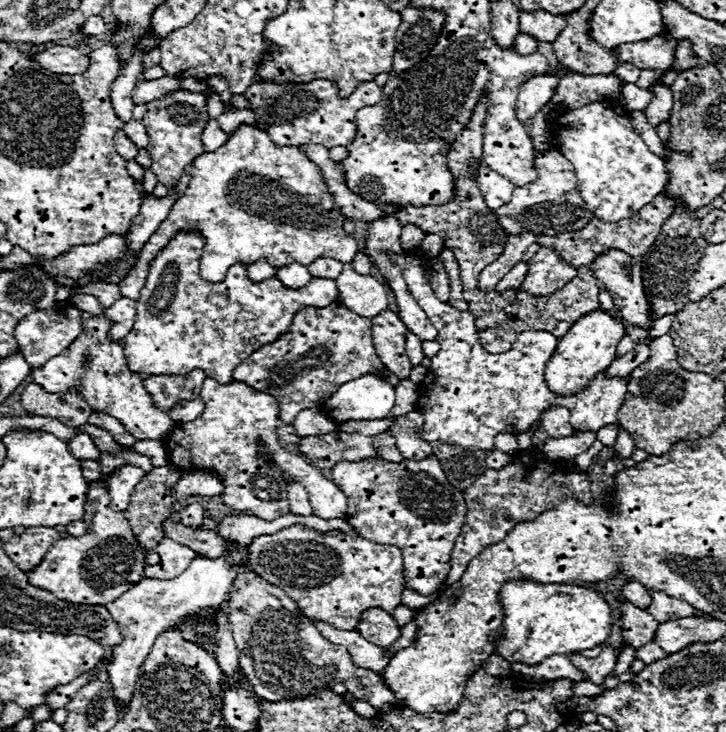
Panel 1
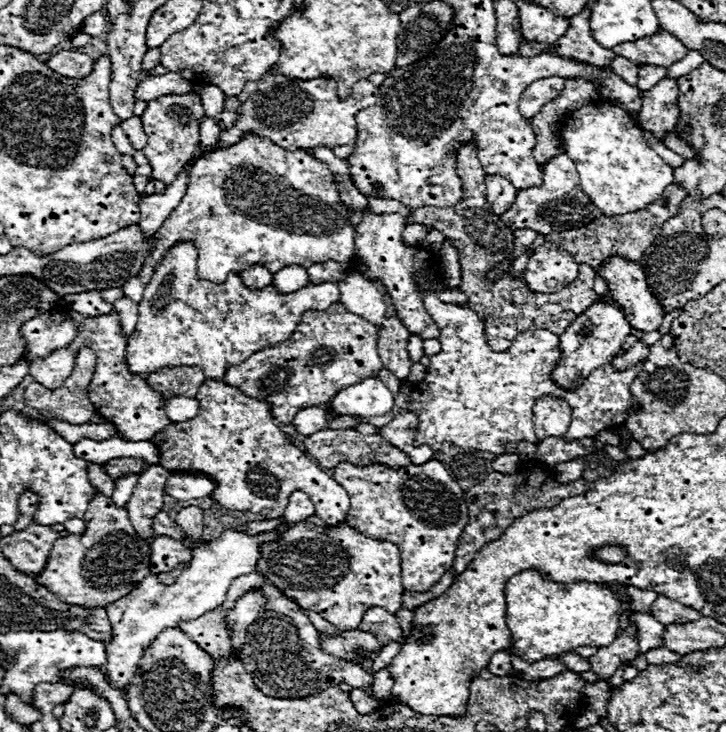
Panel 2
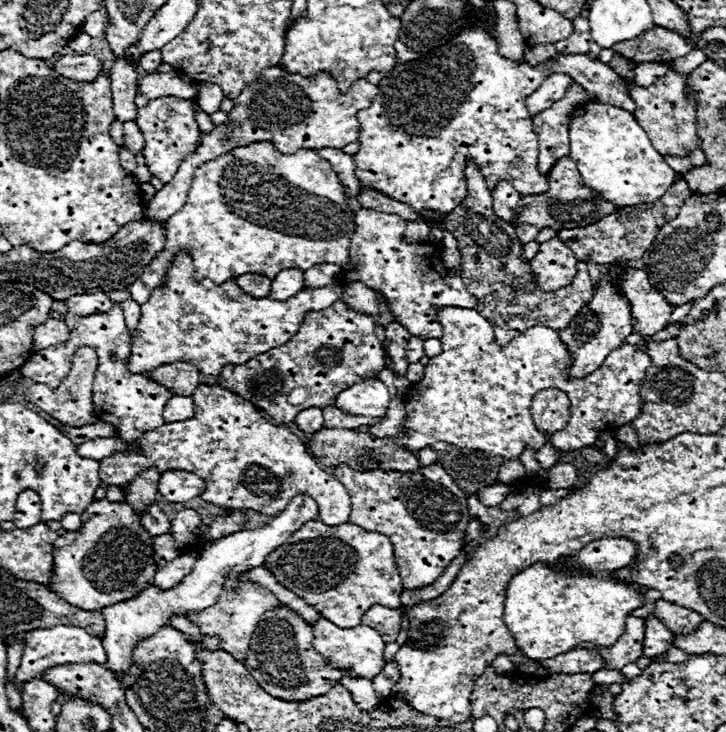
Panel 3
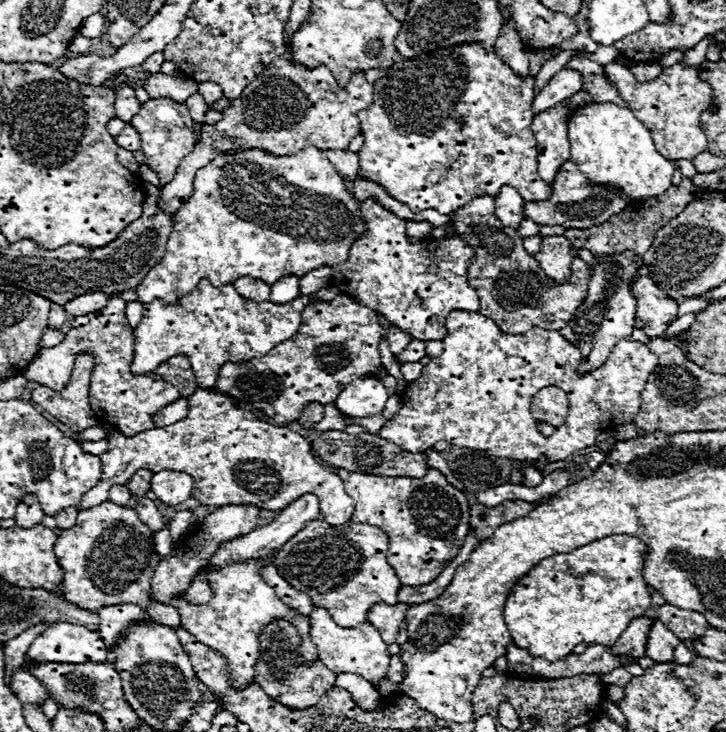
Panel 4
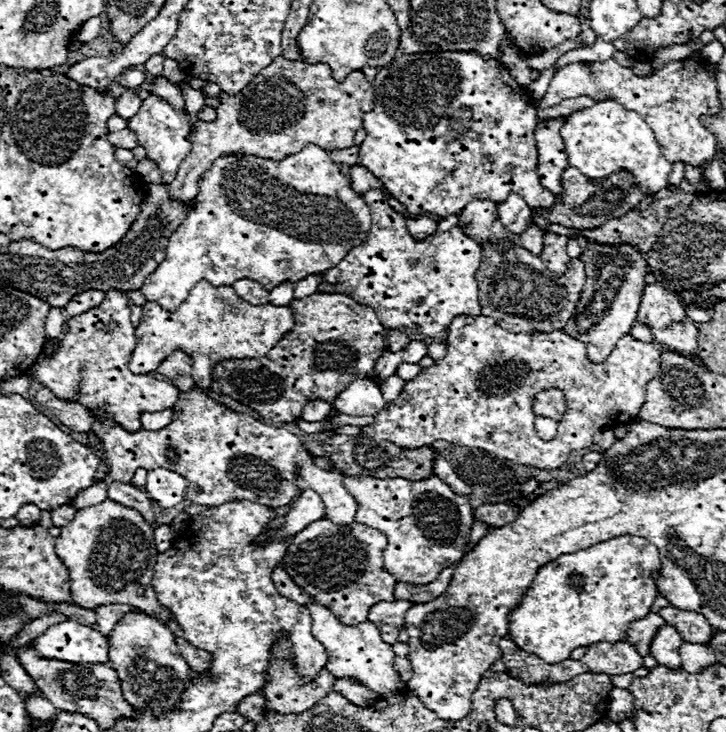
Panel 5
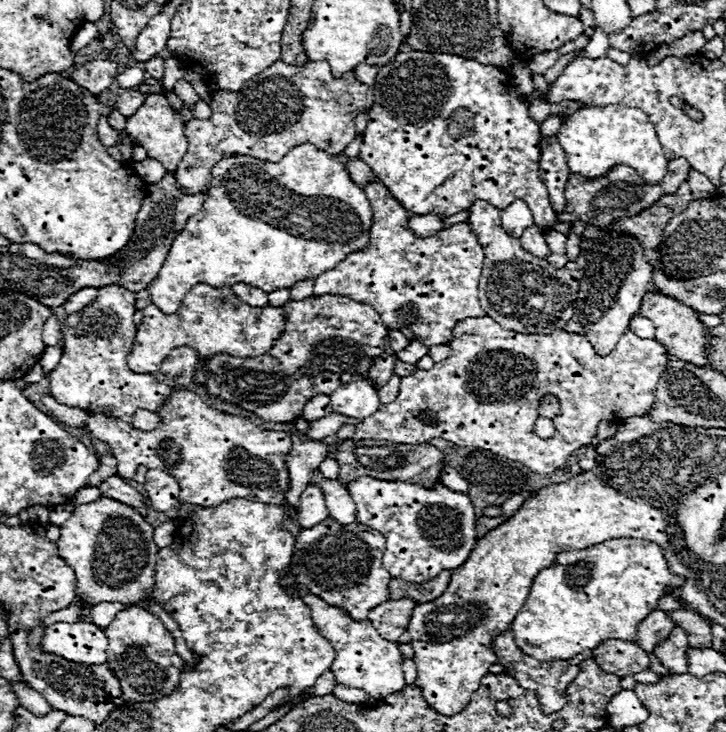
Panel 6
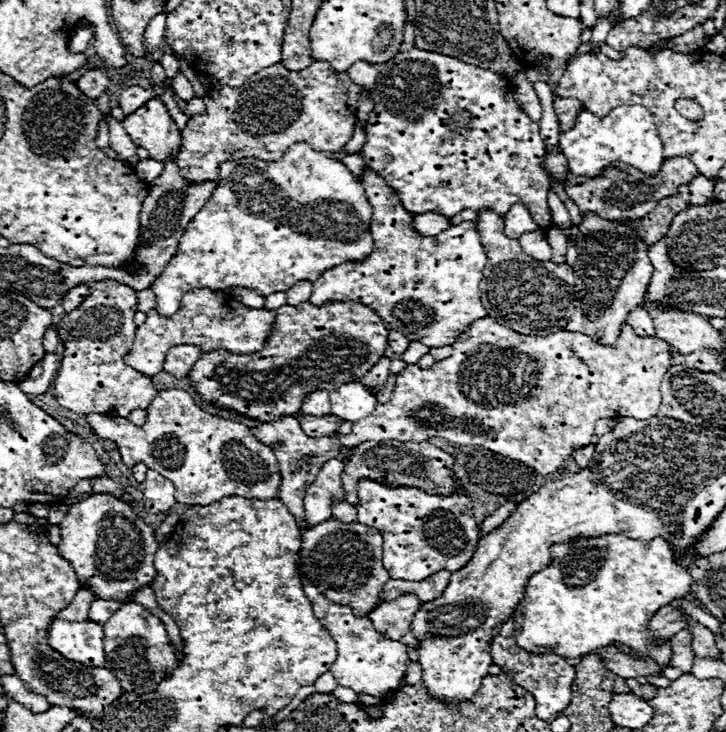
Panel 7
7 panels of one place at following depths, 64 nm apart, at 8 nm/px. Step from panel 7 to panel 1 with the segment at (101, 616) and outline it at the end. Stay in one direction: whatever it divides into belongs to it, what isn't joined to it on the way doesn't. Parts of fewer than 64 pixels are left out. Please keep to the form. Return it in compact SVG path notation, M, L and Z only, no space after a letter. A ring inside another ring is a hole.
M292 482L288 486L288 500L290 500L290 514L300 514L300 516L310 516L312 514L312 504L308 500L308 492ZM228 542L226 548L228 548L226 554L220 558L208 558L204 554L198 554L192 560L192 564L172 580L142 578L126 594L122 594L112 604L108 604L108 612L120 626L122 642L110 650L112 660L106 666L106 678L112 686L112 692L120 700L120 704L128 706L134 692L134 684L140 678L140 666L162 630L178 624L188 616L196 616L204 608L214 608L226 600L230 586L238 576L238 570L232 564L248 566L248 558L250 558L248 546L238 548L234 542Z

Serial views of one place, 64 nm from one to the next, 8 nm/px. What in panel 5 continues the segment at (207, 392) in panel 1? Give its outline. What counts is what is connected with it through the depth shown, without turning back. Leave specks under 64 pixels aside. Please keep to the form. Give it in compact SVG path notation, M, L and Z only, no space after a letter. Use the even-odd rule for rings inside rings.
M198 390L180 392L174 404L174 412L174 420L166 428L154 432L128 432L108 418L94 420L92 432L106 448L104 456L108 460L110 474L104 482L96 482L88 490L82 490L72 504L52 510L52 524L62 528L72 520L76 508L102 502L106 498L108 482L130 482L140 466L146 470L160 466L182 474L188 480L184 498L194 504L220 506L228 500L252 500L270 508L282 508L294 502L304 488L312 488L320 494L326 506L327 519L338 525L354 522L356 502L342 486L342 476L338 472L326 472L318 468L310 460L310 454L304 450L296 434L284 428L266 426L248 414L232 412ZM296 466L300 466L302 478L296 478Z

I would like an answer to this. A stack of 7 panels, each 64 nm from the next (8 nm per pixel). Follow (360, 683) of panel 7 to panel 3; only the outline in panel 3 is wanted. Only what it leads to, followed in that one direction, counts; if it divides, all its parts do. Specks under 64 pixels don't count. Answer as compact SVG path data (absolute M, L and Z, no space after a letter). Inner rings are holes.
M318 614L318 620L312 624L312 628L314 628L314 642L312 642L314 648L334 668L346 668L346 670L356 672L362 678L372 680L386 666L386 660L384 660L384 642L382 642L380 634L376 634L374 628L364 626L364 624L356 626L356 628L338 628L328 618L324 618L322 614Z

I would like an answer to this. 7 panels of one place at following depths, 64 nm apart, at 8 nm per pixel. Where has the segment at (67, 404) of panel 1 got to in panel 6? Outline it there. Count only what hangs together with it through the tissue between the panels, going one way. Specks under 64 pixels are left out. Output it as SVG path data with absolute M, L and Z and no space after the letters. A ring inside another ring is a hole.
M44 396L42 402L50 408L52 414L56 414L62 422L70 424L70 426L78 426L78 428L84 428L86 426L86 418L88 418L88 412L84 410L76 410L76 408L70 408L70 406L62 406L58 404L52 396Z

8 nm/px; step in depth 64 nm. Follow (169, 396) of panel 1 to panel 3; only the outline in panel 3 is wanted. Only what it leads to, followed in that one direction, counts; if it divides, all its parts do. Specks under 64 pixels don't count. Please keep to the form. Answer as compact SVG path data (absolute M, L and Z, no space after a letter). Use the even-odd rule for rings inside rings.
M188 362L162 364L150 372L150 378L160 382L162 386L168 386L178 396L192 396L200 384L198 368Z

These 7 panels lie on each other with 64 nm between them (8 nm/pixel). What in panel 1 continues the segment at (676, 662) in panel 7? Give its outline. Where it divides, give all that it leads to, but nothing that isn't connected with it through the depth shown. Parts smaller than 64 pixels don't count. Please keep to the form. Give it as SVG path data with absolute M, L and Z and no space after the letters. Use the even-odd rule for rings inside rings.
M626 602L622 608L622 638L632 644L636 650L642 648L648 642L654 642L656 630L658 630L658 622L646 612L640 610L636 606L632 606L630 602Z

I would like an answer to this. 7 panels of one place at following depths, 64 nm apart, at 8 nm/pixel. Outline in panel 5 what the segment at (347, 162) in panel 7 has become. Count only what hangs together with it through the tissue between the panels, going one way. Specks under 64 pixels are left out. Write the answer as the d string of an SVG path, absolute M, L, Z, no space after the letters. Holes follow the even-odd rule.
M360 164L352 166L348 174L350 174L350 180L352 180L352 186L356 186L356 190L360 190L360 194L364 194L370 188L382 188L384 190L382 182L368 168L364 168Z

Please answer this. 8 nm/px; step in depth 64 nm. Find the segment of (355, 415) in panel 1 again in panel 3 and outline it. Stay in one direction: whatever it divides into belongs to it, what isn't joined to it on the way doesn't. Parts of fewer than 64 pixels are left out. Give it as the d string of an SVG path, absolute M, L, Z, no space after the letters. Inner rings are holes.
M366 378L356 382L354 386L342 390L336 396L334 406L344 414L352 416L370 416L378 418L386 414L390 402L388 388L378 378Z

